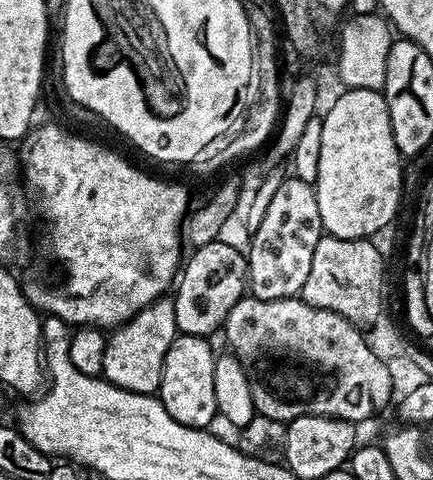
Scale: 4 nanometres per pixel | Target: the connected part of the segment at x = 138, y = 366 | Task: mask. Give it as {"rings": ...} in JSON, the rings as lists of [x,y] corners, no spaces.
{"rings":[[[168,298],[155,300],[108,336],[106,358],[102,358],[103,379],[109,380],[122,390],[159,393],[162,362],[166,362],[166,350],[170,350],[177,335],[172,300]]]}

